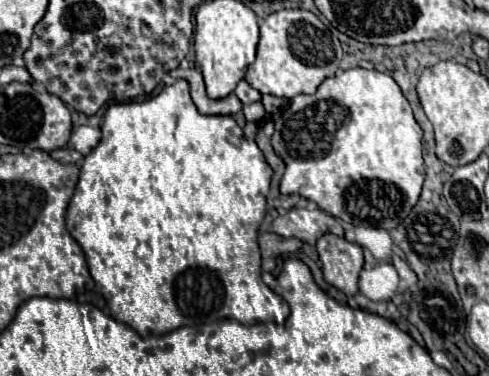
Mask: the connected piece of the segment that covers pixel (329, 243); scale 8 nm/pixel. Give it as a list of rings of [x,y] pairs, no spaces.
[[[326,233],[316,243],[326,283],[340,289],[348,297],[358,293],[358,273],[364,267],[362,247],[342,237]]]

